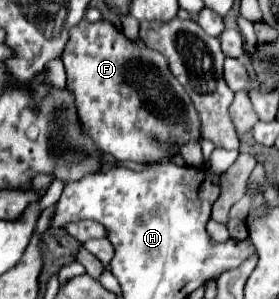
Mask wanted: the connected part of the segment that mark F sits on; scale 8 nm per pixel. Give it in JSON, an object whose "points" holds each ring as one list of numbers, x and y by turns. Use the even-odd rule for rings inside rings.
{"points":[[81,21,69,31,69,41,65,45,65,51,61,55,67,71,67,89,73,93,77,119,91,137,91,141,97,145,99,151,113,155,119,161,155,161,155,157,163,157,163,145,165,143,177,143,179,147,191,139,199,139,199,115,195,113,191,99,187,97,187,91,179,81,175,81,173,73,167,69,167,61,159,57,159,53,147,49,147,45,129,41,117,27,109,21],[155,135,159,143,153,143,149,137]]}

